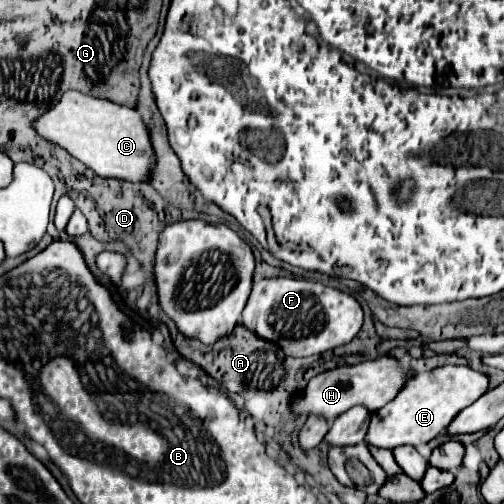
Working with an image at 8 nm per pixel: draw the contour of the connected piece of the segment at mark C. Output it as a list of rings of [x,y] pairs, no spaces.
[[[77,90],[65,92],[61,102],[49,108],[33,126],[45,140],[59,144],[73,158],[81,160],[103,178],[147,182],[157,164],[157,156],[151,146],[151,130],[133,108]]]

